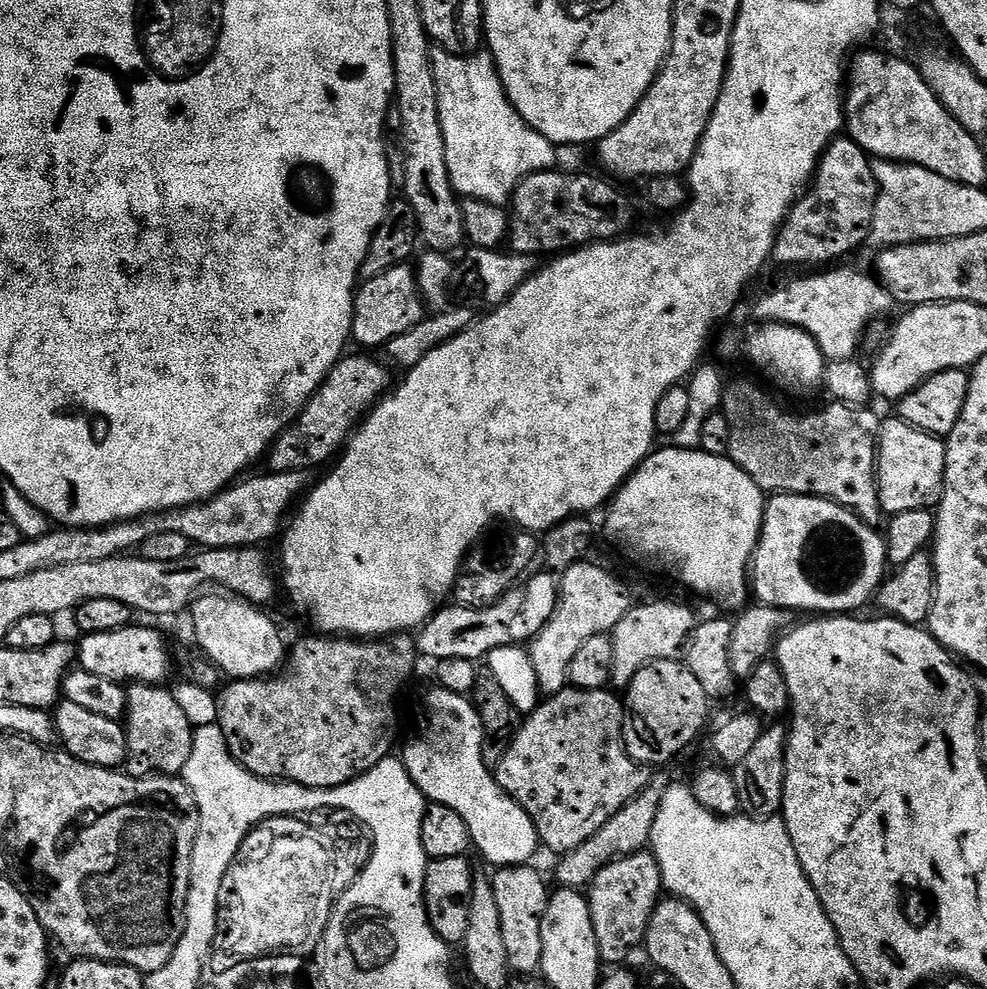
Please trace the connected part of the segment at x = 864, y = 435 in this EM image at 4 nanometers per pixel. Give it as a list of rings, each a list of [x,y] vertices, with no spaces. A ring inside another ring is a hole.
[[[732,384],[727,385],[722,411],[724,417],[730,422],[730,450],[728,451],[728,459],[735,462],[739,468],[746,470],[746,474],[750,474],[750,478],[754,478],[754,482],[764,491],[765,494],[787,494],[790,496],[820,496],[823,500],[833,500],[836,504],[841,504],[844,508],[848,508],[859,518],[865,520],[867,524],[879,525],[880,516],[882,517],[882,509],[880,507],[880,486],[876,482],[876,453],[878,451],[878,437],[880,435],[881,417],[876,417],[871,412],[871,407],[852,408],[848,404],[829,403],[829,408],[820,408],[817,412],[804,412],[799,416],[796,412],[787,412],[784,408],[779,408],[762,389],[756,384]]]

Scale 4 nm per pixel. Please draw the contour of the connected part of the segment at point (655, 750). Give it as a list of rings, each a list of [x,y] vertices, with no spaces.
[[[655,660],[638,674],[626,689],[626,728],[624,747],[633,760],[655,766],[668,764],[683,748],[696,740],[708,720],[710,698],[702,690],[702,682],[694,678],[687,663],[680,660]]]

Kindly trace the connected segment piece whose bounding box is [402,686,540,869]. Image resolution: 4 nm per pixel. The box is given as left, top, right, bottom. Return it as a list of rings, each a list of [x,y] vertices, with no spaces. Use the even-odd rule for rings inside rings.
[[[436,686],[428,696],[424,725],[404,748],[404,769],[418,790],[431,803],[458,810],[472,835],[475,851],[480,851],[497,869],[524,866],[540,844],[534,822],[526,810],[502,786],[484,760],[484,727],[480,710],[468,696],[459,696]]]

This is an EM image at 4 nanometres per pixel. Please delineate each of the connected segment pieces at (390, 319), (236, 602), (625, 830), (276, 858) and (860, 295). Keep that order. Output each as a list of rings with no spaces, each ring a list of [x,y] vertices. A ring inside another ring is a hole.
[[[399,264],[386,274],[378,274],[378,278],[370,278],[359,285],[352,305],[351,339],[361,344],[361,349],[379,349],[388,343],[390,338],[398,334],[406,334],[410,326],[418,326],[418,322],[426,315],[424,300],[420,297],[422,285],[415,271],[411,272],[408,264]]]
[[[212,590],[191,605],[191,612],[192,632],[196,635],[197,646],[225,677],[259,680],[279,672],[285,663],[286,644],[284,648],[284,636],[279,626],[264,613],[267,611],[243,600],[241,596]]]
[[[653,775],[652,781],[626,806],[622,806],[622,810],[618,810],[618,814],[614,814],[614,818],[610,818],[610,822],[606,822],[606,826],[602,826],[598,834],[594,834],[594,838],[582,842],[578,850],[563,853],[559,857],[560,865],[556,868],[555,883],[561,888],[587,889],[598,870],[610,866],[610,862],[645,851],[652,838],[654,818],[658,818],[658,806],[662,806],[662,794],[666,794],[673,783],[673,777]]]
[[[268,819],[261,821],[253,828],[252,833],[246,837],[246,839],[240,844],[240,849],[238,854],[234,858],[234,862],[226,870],[224,875],[224,883],[219,888],[218,898],[216,899],[216,928],[215,936],[212,939],[212,953],[209,956],[208,968],[209,971],[214,971],[217,973],[223,973],[230,969],[230,966],[236,962],[240,961],[239,956],[242,954],[252,954],[252,952],[258,952],[264,954],[264,952],[272,952],[273,954],[287,954],[289,950],[293,947],[297,947],[299,950],[301,948],[309,948],[311,950],[312,944],[315,943],[316,936],[321,938],[322,929],[324,924],[324,919],[329,916],[329,908],[327,904],[329,885],[328,885],[328,851],[326,851],[325,846],[322,844],[324,840],[317,835],[317,831],[311,830],[308,832],[308,828],[300,828],[299,825],[294,824],[292,821],[281,820],[271,823]]]
[[[836,266],[831,270],[820,270],[817,276],[808,276],[805,280],[792,280],[789,284],[784,284],[781,288],[776,288],[773,292],[768,293],[764,298],[760,299],[754,306],[752,312],[759,323],[776,323],[776,324],[786,324],[790,325],[794,328],[800,328],[803,332],[808,332],[811,336],[816,339],[818,342],[818,346],[822,350],[822,354],[824,355],[825,361],[830,360],[851,360],[853,357],[857,355],[856,347],[860,344],[860,339],[864,336],[864,327],[867,326],[868,323],[871,322],[875,316],[880,316],[883,312],[888,312],[891,308],[894,308],[894,301],[892,295],[886,291],[884,285],[880,283],[879,280],[876,279],[875,275],[869,274],[868,276],[864,272],[859,272],[856,268],[840,268],[844,266]]]

